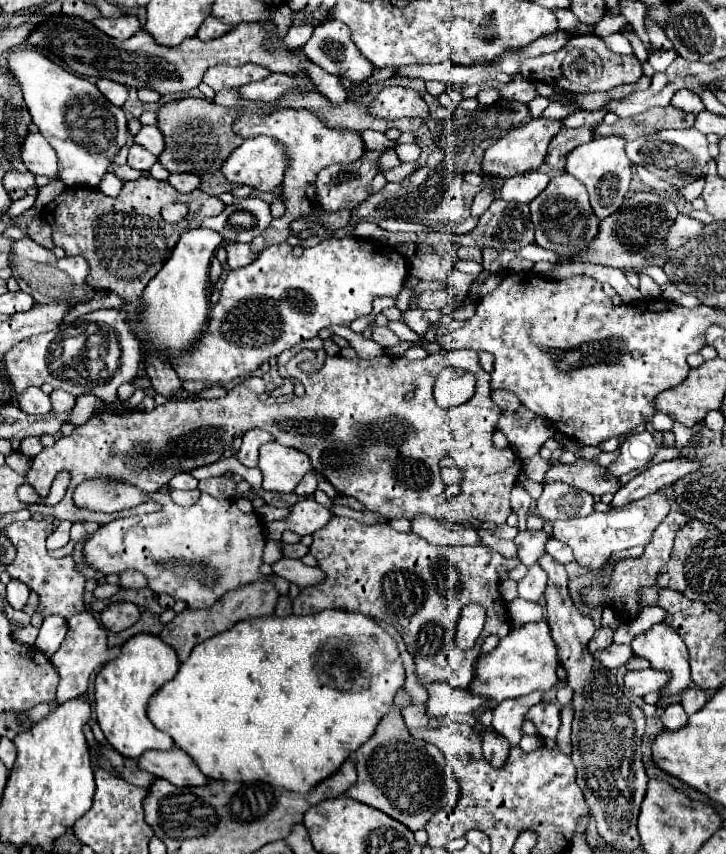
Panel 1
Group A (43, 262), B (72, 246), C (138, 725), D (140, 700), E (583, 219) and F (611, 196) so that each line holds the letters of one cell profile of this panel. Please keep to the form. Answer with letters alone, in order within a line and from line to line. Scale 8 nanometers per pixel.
A
B
C D
E
F

